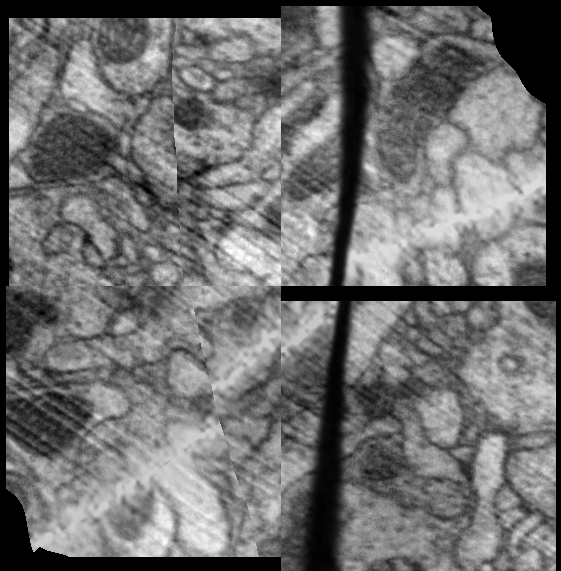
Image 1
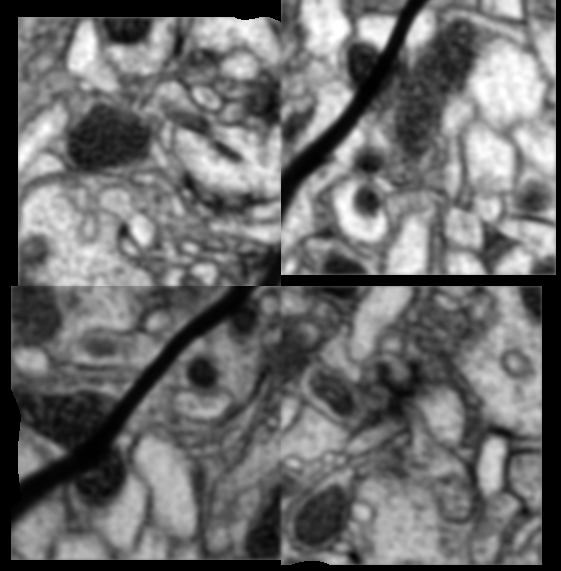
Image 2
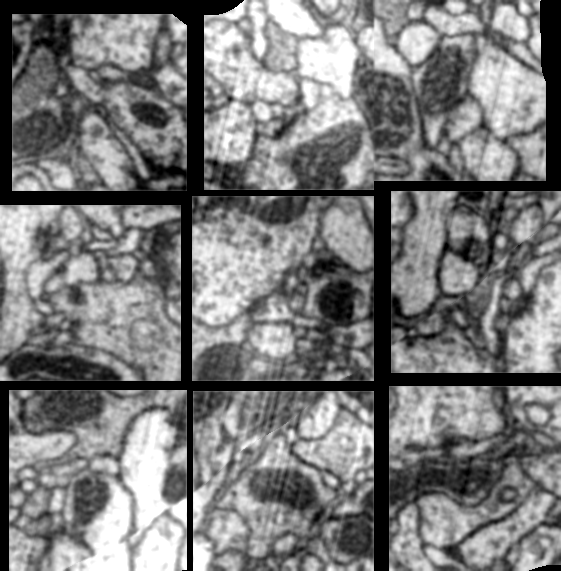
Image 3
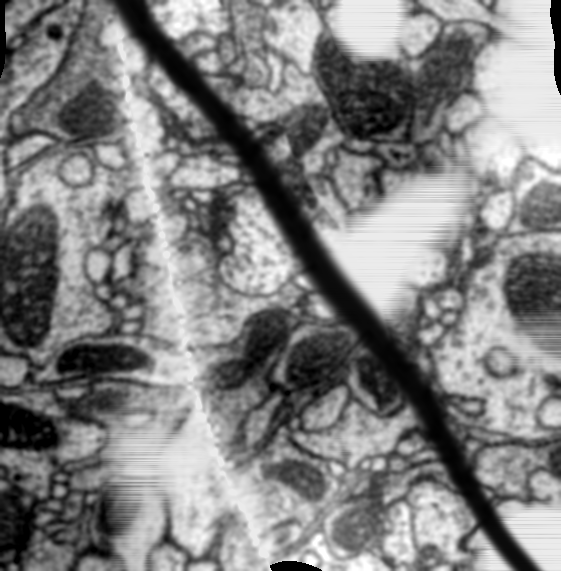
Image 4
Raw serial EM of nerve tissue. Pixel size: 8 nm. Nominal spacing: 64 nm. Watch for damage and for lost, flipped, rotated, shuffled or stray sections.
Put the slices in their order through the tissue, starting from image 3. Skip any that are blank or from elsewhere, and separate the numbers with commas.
3, 4, 2, 1

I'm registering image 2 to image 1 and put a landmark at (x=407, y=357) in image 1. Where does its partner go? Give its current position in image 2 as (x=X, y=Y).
(x=409, y=355)

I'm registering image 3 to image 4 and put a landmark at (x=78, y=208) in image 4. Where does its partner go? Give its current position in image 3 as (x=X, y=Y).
(x=12, y=226)

